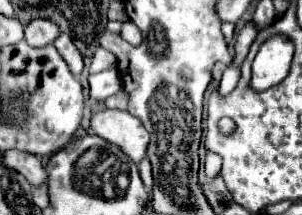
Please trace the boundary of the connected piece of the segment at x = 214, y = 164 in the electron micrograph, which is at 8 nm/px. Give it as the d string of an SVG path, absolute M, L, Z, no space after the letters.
M207 154L205 158L205 176L209 180L215 180L219 176L219 170L221 170L221 158L217 154Z

